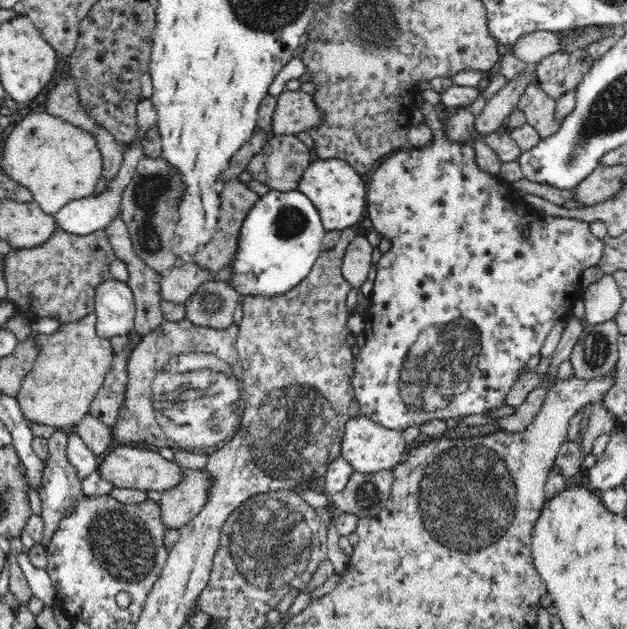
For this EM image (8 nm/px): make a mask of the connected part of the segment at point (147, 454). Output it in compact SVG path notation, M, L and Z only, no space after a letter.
M122 444L104 456L104 460L96 466L96 473L116 488L165 491L180 482L180 467L175 461L165 460L152 447Z

